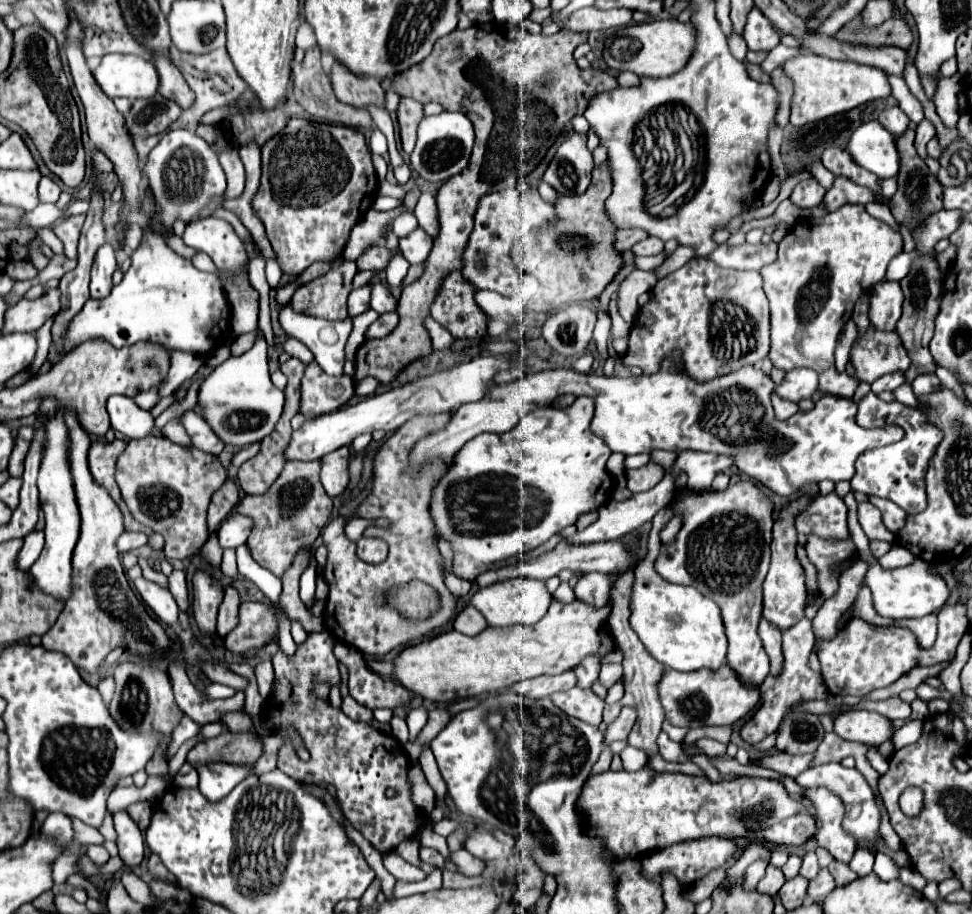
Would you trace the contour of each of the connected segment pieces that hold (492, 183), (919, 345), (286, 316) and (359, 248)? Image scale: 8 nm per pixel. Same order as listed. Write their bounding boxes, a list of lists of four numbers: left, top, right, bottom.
[[354,21,618,385],[896,253,942,385],[278,303,352,375],[344,207,404,261]]

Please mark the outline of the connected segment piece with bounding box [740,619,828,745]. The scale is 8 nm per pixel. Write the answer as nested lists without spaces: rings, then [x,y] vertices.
[[[802,619],[802,621],[798,621],[798,625],[792,625],[790,629],[786,629],[786,633],[782,635],[784,669],[778,677],[766,677],[766,681],[760,685],[760,693],[762,693],[760,709],[740,731],[740,735],[746,743],[756,745],[766,735],[774,733],[778,729],[782,717],[786,715],[786,711],[790,707],[794,707],[796,703],[826,699],[828,689],[826,689],[822,677],[818,673],[812,673],[810,667],[808,667],[808,655],[810,655],[812,649],[814,649],[814,631],[812,631],[812,621],[810,619]]]

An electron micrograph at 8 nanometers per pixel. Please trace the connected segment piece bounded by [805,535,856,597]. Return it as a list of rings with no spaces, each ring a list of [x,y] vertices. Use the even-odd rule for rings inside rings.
[[[810,535],[805,549],[810,561],[820,571],[820,589],[822,589],[822,593],[826,597],[830,597],[836,591],[836,585],[838,585],[838,577],[830,575],[830,567],[838,561],[854,559],[856,545],[850,539],[846,539],[846,541],[822,541],[820,537]]]

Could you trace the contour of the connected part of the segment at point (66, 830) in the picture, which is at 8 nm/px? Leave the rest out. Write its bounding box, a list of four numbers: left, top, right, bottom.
[42,813,72,843]

